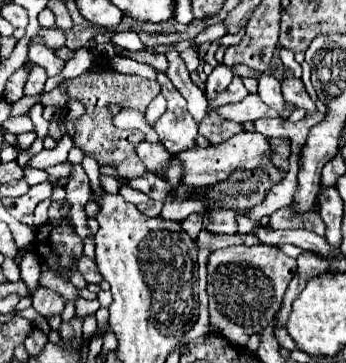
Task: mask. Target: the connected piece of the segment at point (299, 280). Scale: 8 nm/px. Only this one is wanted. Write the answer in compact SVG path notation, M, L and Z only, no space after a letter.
M304 251L298 257L298 271L296 271L294 279L288 285L288 291L284 295L284 305L278 313L276 323L280 323L282 327L286 325L286 315L290 315L290 303L302 293L308 279L312 279L316 275L322 275L324 271L326 271L326 259L318 259L318 255L310 255L310 251Z

